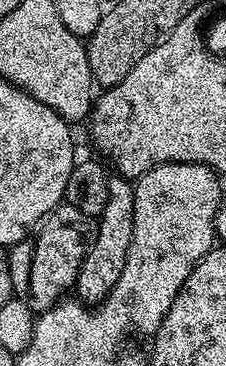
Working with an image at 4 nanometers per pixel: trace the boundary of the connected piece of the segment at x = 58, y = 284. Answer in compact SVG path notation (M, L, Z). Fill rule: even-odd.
M65 201L42 220L32 239L34 252L30 255L30 280L24 292L26 304L34 312L41 313L53 307L73 288L80 265L90 248L88 241L93 239L95 230L96 223L91 216L80 213L80 209Z

